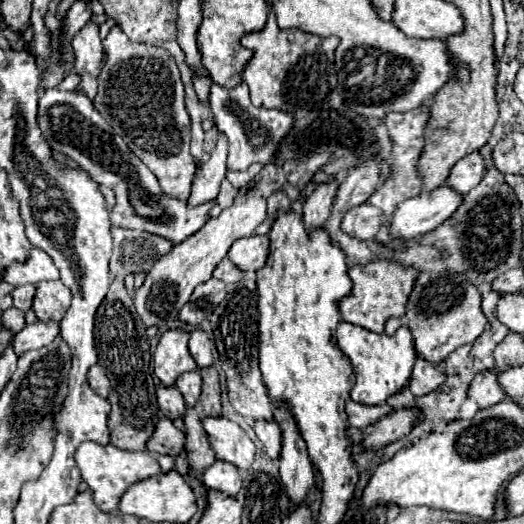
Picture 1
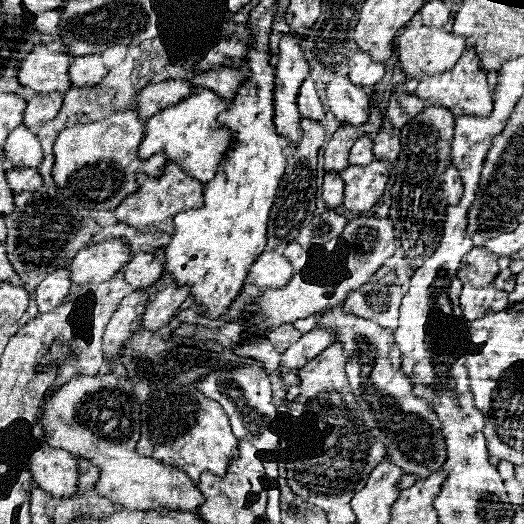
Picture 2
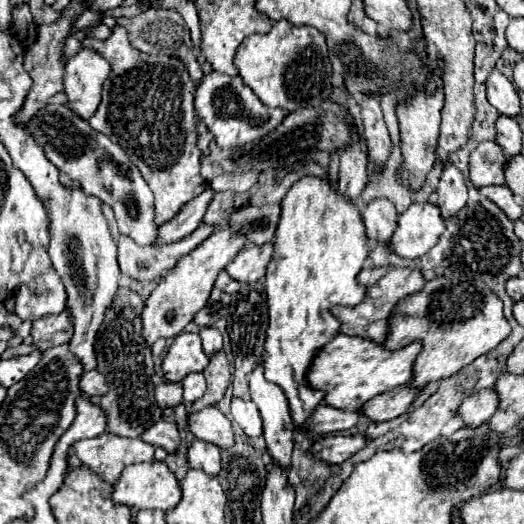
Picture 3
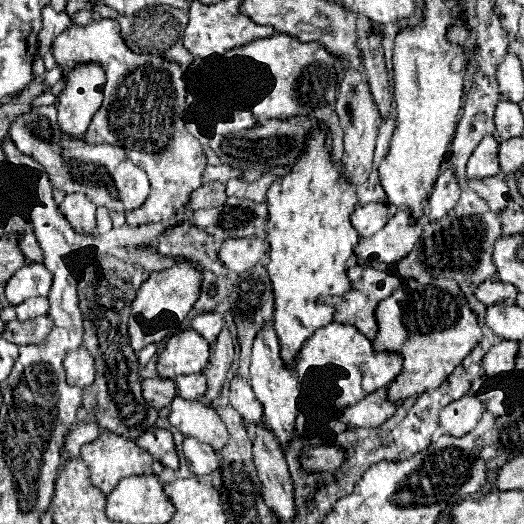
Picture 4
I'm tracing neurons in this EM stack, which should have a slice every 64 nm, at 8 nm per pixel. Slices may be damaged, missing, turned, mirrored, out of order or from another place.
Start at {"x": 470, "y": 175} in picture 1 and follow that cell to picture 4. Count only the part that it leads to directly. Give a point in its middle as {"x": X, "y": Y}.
{"x": 447, "y": 192}

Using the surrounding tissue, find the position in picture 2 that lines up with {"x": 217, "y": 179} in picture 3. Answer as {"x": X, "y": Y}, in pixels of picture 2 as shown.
{"x": 281, "y": 366}

